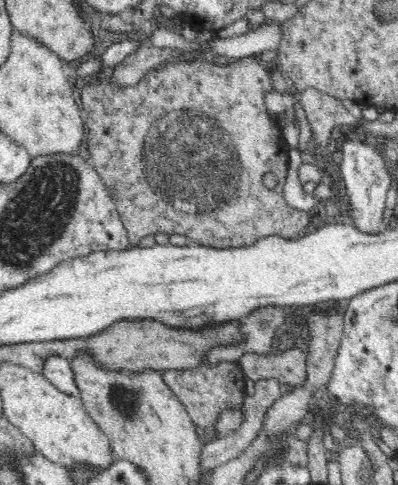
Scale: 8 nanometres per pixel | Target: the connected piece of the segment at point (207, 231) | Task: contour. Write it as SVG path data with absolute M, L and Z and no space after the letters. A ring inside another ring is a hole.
M252 58L235 61L217 61L213 59L181 59L149 70L135 85L112 85L110 81L103 81L96 85L87 85L81 89L82 118L88 132L88 152L90 162L94 165L100 179L106 183L116 201L118 215L130 238L144 238L148 234L164 232L168 235L182 234L190 243L200 242L208 247L247 247L254 246L259 238L278 235L292 239L304 235L310 224L311 212L303 212L291 207L284 201L282 184L288 176L287 145L278 129L276 116L272 115L264 103L264 92L274 90L272 77L266 65Z

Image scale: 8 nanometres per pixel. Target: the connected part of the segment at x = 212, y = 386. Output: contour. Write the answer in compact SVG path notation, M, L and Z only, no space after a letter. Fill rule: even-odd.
M204 355L196 368L163 370L160 373L172 393L185 407L199 431L206 436L216 436L216 422L220 413L229 406L232 408L242 406L246 398L246 376L238 362L220 361L216 366L212 366L206 361L206 358Z

